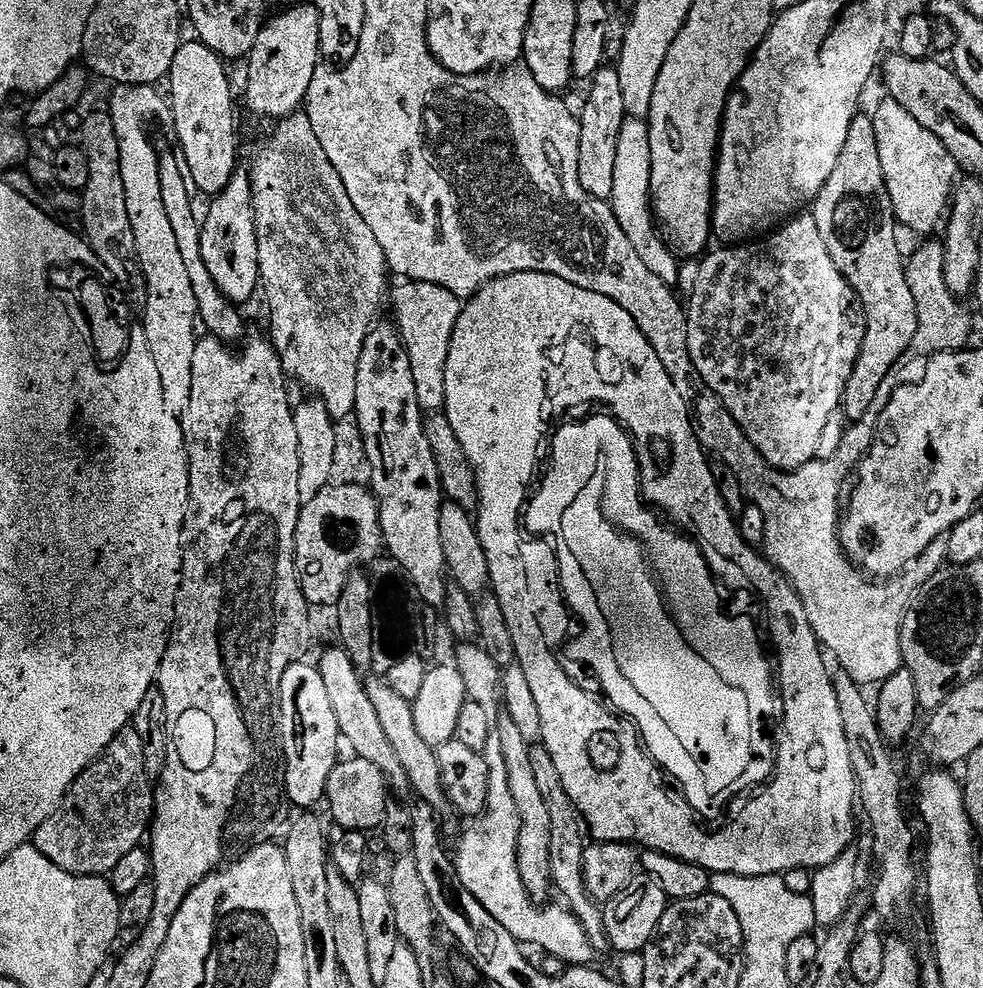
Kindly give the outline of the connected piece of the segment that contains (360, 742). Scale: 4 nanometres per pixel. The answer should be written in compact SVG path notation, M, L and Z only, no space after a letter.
M342 646L325 647L319 653L318 667L322 674L322 683L326 685L326 694L330 698L330 707L334 710L334 718L338 718L340 734L345 745L353 748L355 755L366 762L374 762L385 778L400 772L398 754L394 754L394 746L390 746L390 738L382 730L382 722L378 718L378 710L374 710L374 702L370 702L365 681L360 681L361 669L354 666L350 654Z

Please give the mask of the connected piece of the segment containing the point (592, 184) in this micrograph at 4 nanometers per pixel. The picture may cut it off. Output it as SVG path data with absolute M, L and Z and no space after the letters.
M602 66L592 75L588 88L588 101L584 104L584 113L579 113L580 145L578 146L578 178L582 182L582 190L599 200L611 201L614 188L614 158L618 155L618 138L622 134L622 126L626 119L626 102L622 102L622 78L619 67Z

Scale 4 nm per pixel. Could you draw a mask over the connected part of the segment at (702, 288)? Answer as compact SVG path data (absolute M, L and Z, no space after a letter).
M797 214L779 230L773 231L759 242L748 242L743 246L724 246L721 249L721 252L709 251L703 257L704 265L696 276L696 292L700 297L696 300L696 317L691 317L688 329L688 349L692 361L698 374L702 374L706 386L711 392L718 394L726 410L730 410L730 414L744 431L747 440L763 454L766 463L781 470L801 468L816 459L818 442L822 438L822 430L826 430L826 422L830 422L830 414L841 411L844 387L846 382L850 382L850 374L856 369L858 354L862 350L862 342L868 329L868 317L864 315L862 302L850 282L846 282L838 266L834 266L834 258L830 258L830 250L826 250L826 242L822 238L822 230L818 230L815 215Z

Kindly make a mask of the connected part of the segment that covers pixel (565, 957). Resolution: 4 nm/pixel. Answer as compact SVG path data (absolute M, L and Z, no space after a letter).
M489 742L485 746L483 754L486 758L486 766L490 770L487 806L484 807L484 811L479 816L469 823L472 825L465 830L464 837L460 840L460 849L454 852L454 863L458 870L458 878L462 878L462 886L466 886L466 890L470 890L470 894L474 894L474 898L478 898L478 902L482 902L482 906L486 906L486 910L490 910L490 914L494 914L494 918L498 922L502 922L502 926L506 926L506 930L516 932L518 928L516 924L520 924L524 920L524 936L522 932L522 940L525 945L537 944L542 950L541 953L556 956L568 966L577 964L591 965L595 961L592 959L598 956L597 949L593 948L586 930L576 921L571 911L565 910L563 907L560 909L548 908L549 906L537 906L531 897L528 896L528 892L523 886L522 878L519 876L518 808L515 805L512 791L510 791L508 770L506 768L506 759L502 754L502 746L498 742Z

